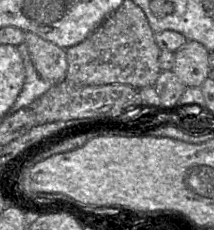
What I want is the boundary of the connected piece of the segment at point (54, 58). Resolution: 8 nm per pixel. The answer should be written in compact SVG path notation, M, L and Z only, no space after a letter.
M25 32L25 44L38 74L53 85L66 79L66 49L47 41L35 33Z

